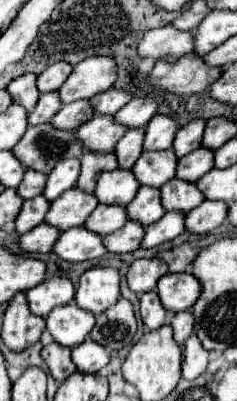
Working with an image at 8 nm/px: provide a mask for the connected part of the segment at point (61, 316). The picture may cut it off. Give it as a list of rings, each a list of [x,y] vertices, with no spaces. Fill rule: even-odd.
[[[66,304],[66,306],[54,308],[48,314],[46,326],[54,342],[74,348],[82,344],[90,334],[90,330],[94,328],[94,314],[78,308],[76,304]]]

